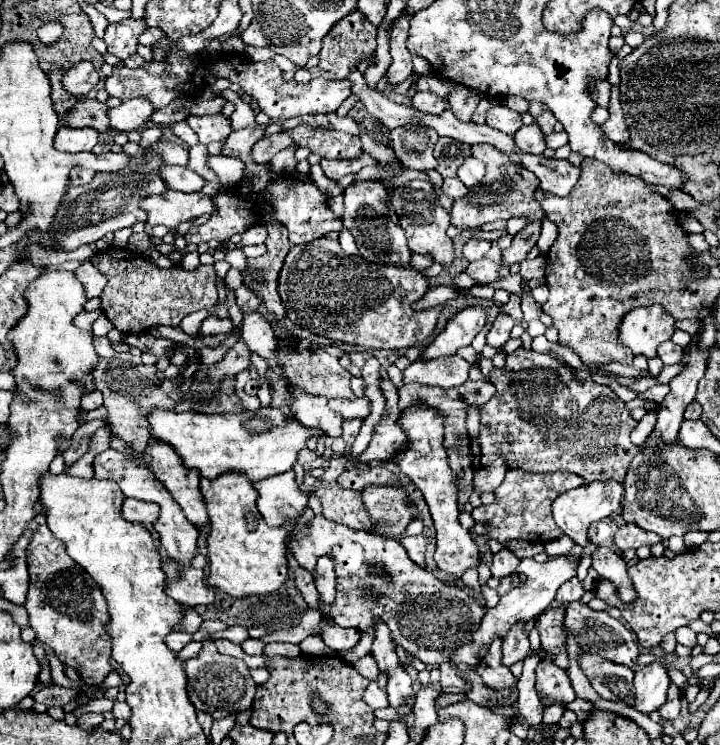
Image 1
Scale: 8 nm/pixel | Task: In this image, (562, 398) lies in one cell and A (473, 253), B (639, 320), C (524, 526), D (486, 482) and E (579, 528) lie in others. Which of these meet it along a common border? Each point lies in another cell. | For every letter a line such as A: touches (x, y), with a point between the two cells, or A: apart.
A: apart
B: apart
C: touches (549, 472)
D: touches (495, 459)
E: touches (604, 480)

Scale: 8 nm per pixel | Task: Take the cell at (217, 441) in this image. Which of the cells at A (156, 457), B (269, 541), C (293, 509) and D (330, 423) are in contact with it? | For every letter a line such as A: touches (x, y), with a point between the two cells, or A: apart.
A: touches (179, 456)
B: touches (228, 472)
C: touches (272, 476)
D: touches (308, 426)

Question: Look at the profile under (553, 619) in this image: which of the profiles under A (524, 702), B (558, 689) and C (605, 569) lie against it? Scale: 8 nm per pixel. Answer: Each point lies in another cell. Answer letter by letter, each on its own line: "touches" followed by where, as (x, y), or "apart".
A: touches (539, 636)
B: touches (558, 666)
C: apart

